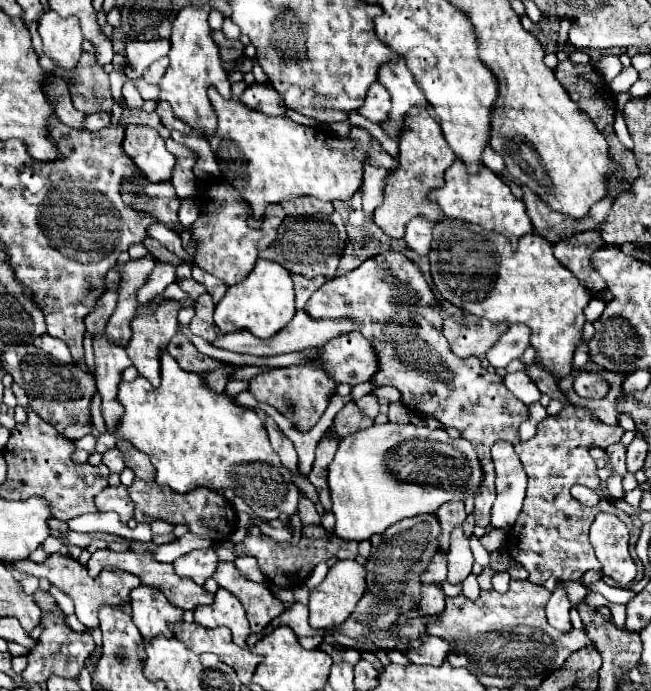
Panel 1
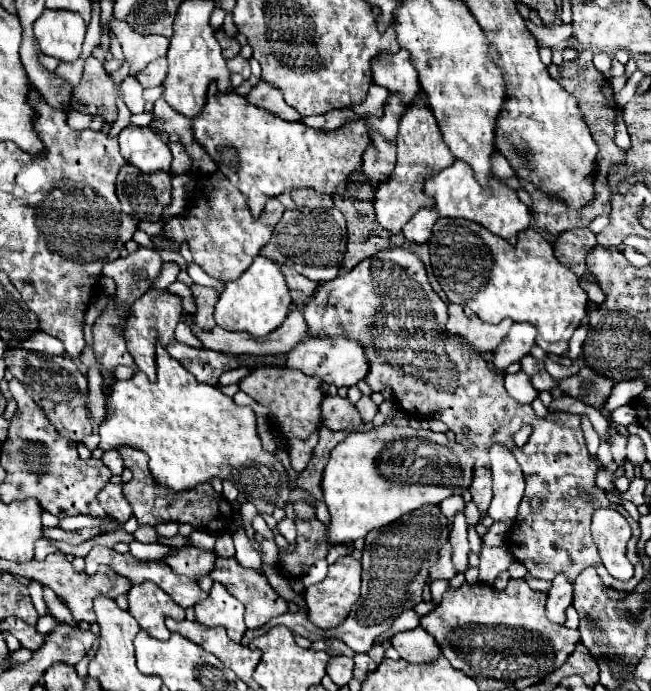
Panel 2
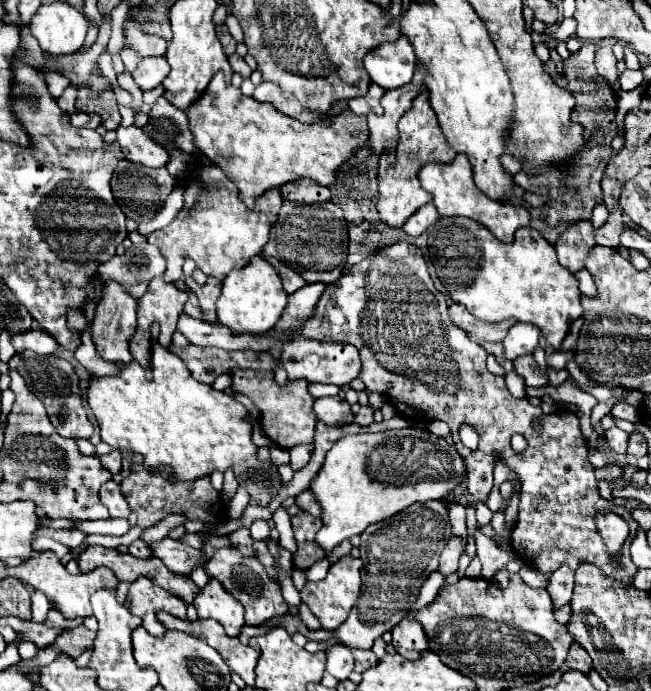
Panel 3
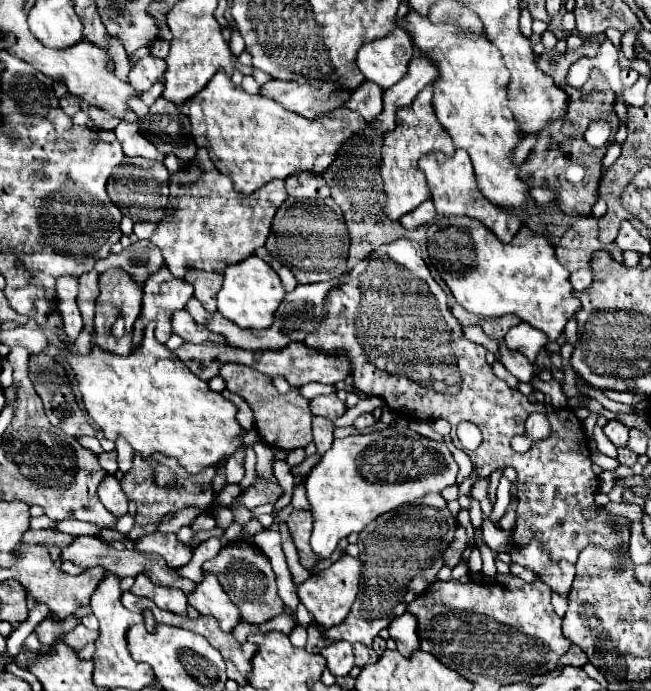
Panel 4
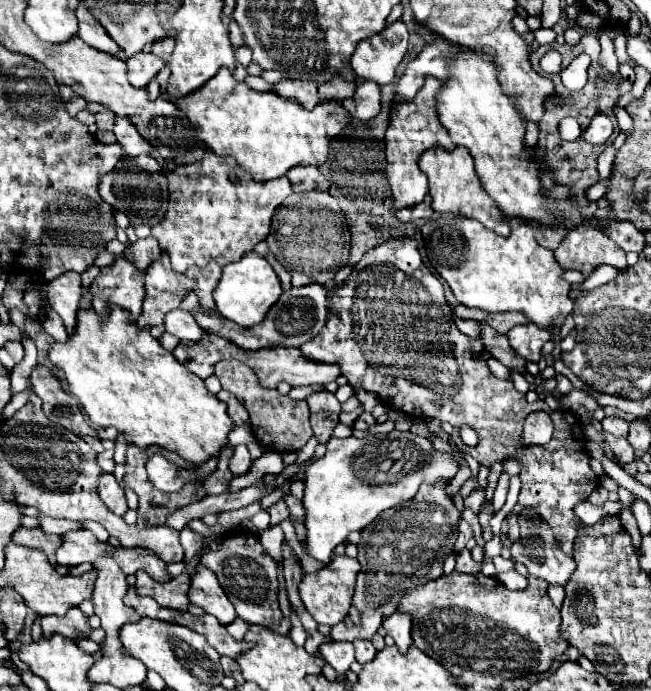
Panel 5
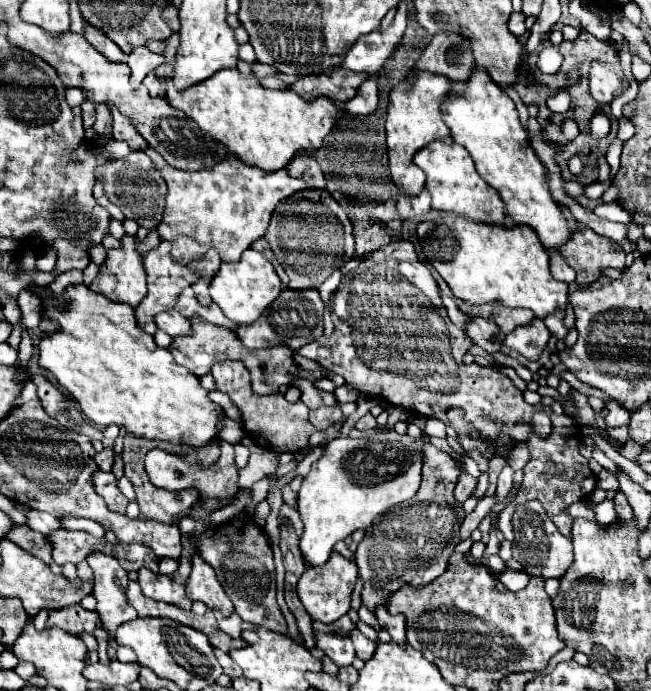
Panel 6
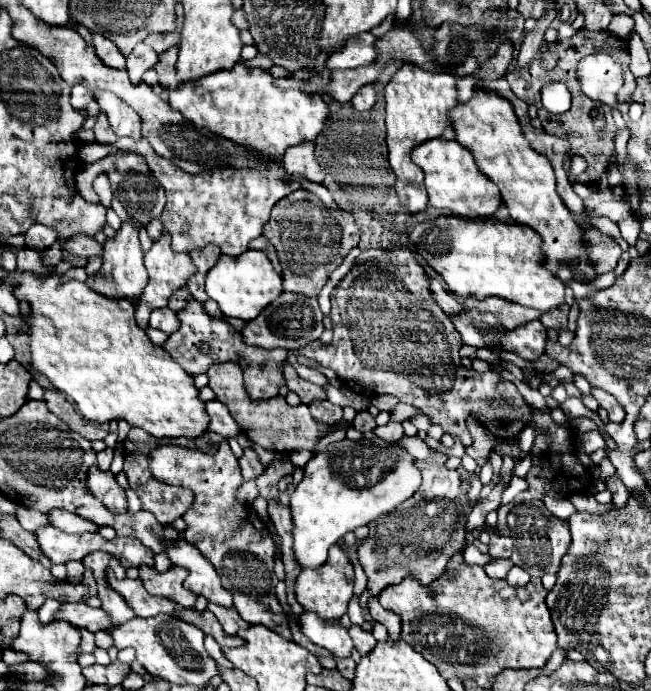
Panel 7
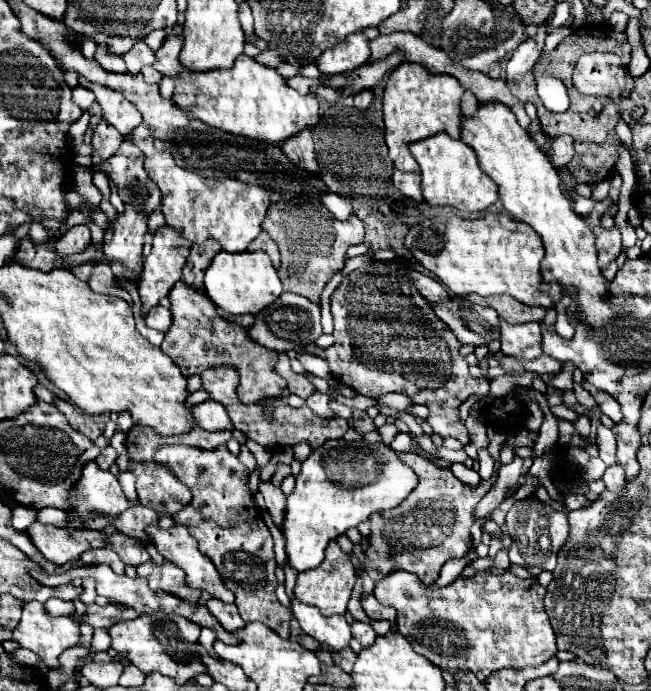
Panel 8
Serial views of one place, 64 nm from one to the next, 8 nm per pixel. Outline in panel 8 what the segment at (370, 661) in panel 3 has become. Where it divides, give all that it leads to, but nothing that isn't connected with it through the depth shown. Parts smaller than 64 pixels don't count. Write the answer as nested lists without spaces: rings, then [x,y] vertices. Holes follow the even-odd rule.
[[[354,620],[352,622],[352,636],[358,638],[362,646],[370,646],[374,642],[374,638],[376,638],[376,632],[374,632],[374,628],[370,624]]]

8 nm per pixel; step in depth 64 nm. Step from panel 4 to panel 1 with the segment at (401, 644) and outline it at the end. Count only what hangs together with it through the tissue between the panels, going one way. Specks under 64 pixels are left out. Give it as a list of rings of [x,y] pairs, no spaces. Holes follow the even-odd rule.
[[[424,636],[422,638],[422,646],[420,648],[404,648],[402,654],[408,656],[410,662],[414,664],[432,664],[432,666],[440,666],[442,660],[452,652],[452,644],[448,644],[446,640],[440,640],[436,636]]]

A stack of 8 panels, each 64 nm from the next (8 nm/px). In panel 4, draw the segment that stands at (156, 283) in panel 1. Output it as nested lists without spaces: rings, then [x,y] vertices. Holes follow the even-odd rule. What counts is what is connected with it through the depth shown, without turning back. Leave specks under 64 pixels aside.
[[[212,168],[212,172],[210,178],[200,178],[192,184],[178,176],[170,182],[172,212],[158,224],[150,238],[162,250],[164,262],[168,262],[168,268],[176,278],[184,278],[186,268],[224,272],[226,266],[238,264],[254,254],[258,246],[264,246],[276,210],[288,198],[284,180],[272,180],[264,184],[264,188],[244,196],[244,192],[232,188],[226,174],[216,168]]]

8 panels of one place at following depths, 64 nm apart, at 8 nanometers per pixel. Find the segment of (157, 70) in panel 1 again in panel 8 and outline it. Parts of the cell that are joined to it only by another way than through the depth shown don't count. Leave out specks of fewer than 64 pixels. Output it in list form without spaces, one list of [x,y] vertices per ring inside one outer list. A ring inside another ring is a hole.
[[[140,40],[140,42],[136,42],[122,58],[124,58],[126,66],[128,66],[128,72],[130,72],[130,74],[138,74],[142,66],[154,62],[154,52]]]

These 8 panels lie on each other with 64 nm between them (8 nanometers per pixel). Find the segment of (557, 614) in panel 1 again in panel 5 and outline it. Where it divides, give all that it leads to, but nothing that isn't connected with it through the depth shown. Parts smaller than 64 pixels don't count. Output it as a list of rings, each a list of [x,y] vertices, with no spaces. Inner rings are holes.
[[[524,508],[518,514],[518,526],[520,526],[520,540],[510,546],[512,560],[526,564],[530,576],[542,578],[548,584],[564,586],[568,582],[572,570],[576,568],[576,562],[574,562],[572,556],[564,556],[564,552],[560,552],[560,542],[556,540],[556,536],[554,536],[552,528],[548,526],[548,522],[540,520],[540,516],[536,516],[534,508]]]

